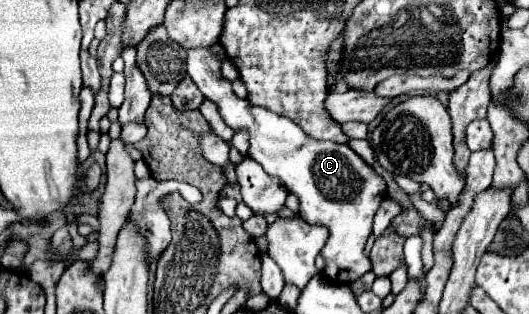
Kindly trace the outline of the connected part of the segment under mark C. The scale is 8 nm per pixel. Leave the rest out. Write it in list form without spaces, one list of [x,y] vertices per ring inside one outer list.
[[[209,49],[187,51],[187,73],[197,83],[199,91],[219,107],[223,121],[231,129],[247,131],[249,157],[255,159],[269,175],[281,179],[289,193],[299,197],[299,203],[301,203],[299,215],[307,223],[325,225],[329,229],[329,239],[321,251],[321,255],[325,257],[325,269],[323,269],[325,277],[331,279],[333,283],[337,283],[337,281],[355,281],[361,275],[365,275],[371,269],[371,261],[369,261],[369,257],[365,257],[363,247],[367,243],[367,237],[371,235],[373,217],[375,217],[379,205],[387,199],[385,179],[379,173],[375,173],[375,169],[369,163],[365,163],[349,145],[337,145],[333,141],[317,141],[317,139],[305,135],[305,131],[301,131],[301,127],[297,127],[297,123],[293,123],[291,119],[285,119],[283,115],[277,115],[265,107],[255,107],[247,99],[233,95],[231,81],[225,79],[221,73],[221,59],[217,59],[217,55],[213,55]]]

